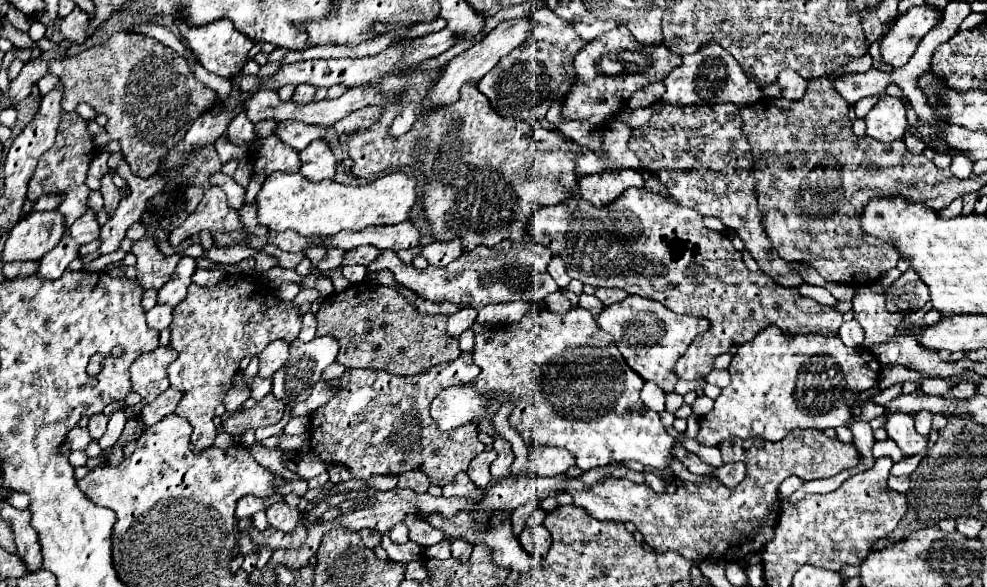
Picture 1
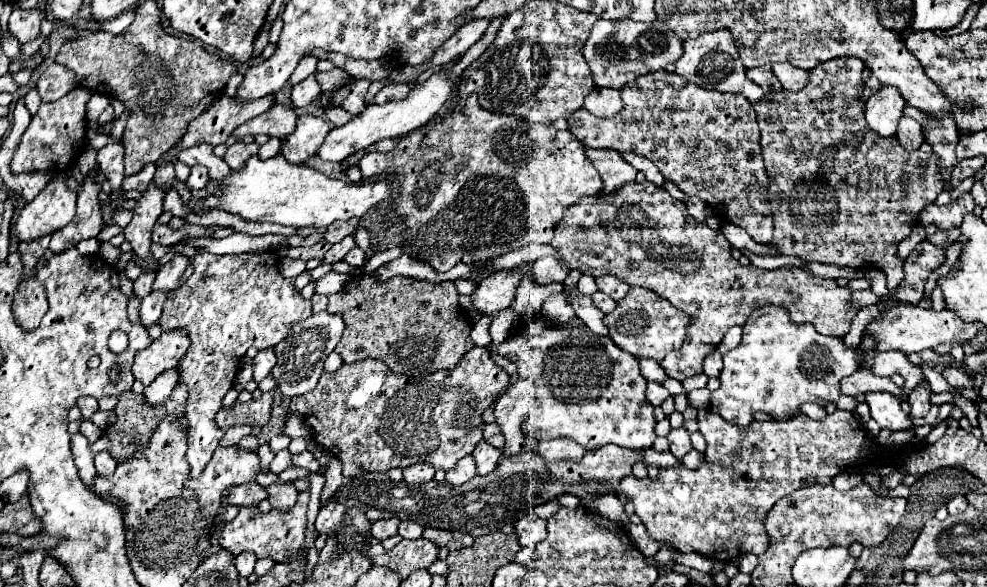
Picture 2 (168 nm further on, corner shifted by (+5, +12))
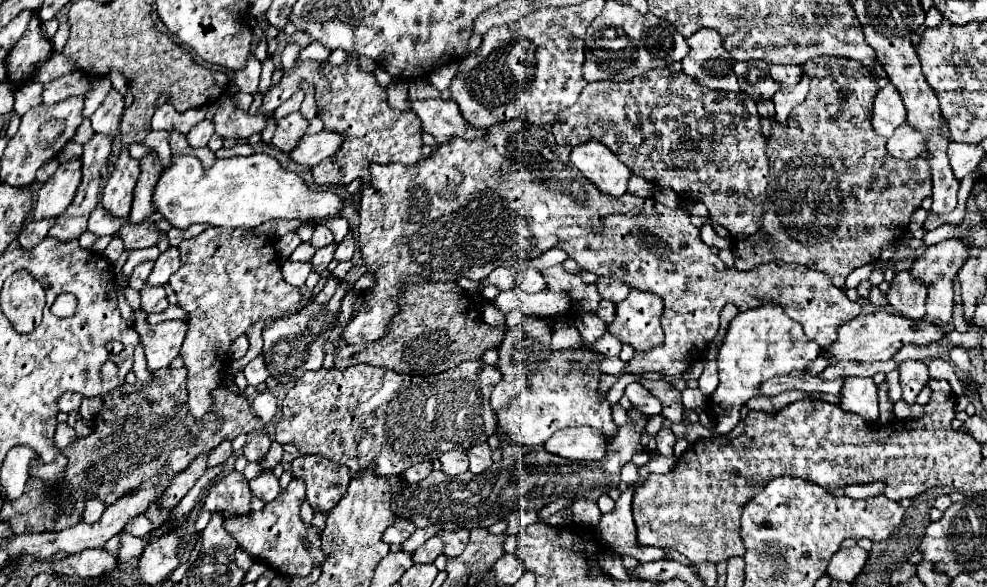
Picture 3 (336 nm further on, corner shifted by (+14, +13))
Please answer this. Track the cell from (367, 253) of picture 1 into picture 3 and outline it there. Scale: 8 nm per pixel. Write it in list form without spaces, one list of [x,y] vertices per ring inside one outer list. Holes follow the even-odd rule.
[[[328,245],[328,247],[322,247],[322,249],[318,249],[318,251],[314,253],[312,261],[310,261],[310,265],[312,265],[312,271],[316,271],[316,273],[322,273],[322,271],[328,267],[328,263],[334,259],[334,249],[336,249],[336,245]]]

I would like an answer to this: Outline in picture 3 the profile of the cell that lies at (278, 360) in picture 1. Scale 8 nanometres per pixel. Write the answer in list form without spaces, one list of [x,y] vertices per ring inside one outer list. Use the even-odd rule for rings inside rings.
[[[258,355],[256,359],[252,359],[246,367],[244,367],[244,375],[246,375],[246,381],[248,381],[248,385],[260,385],[260,383],[264,383],[266,379],[268,379],[268,369],[266,369],[266,365],[264,365],[264,359]]]

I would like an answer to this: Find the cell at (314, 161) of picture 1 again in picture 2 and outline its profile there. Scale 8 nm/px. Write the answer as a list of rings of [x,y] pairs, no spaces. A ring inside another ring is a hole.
[[[299,116],[297,128],[283,140],[283,156],[291,164],[305,164],[325,142],[331,126],[319,116]]]

